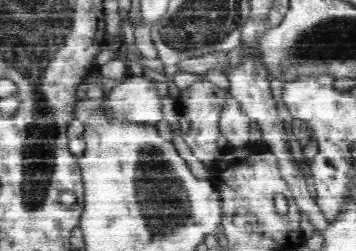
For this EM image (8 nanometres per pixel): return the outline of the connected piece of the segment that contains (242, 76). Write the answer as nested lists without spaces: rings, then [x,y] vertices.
[[[245,63],[242,67],[235,68],[228,76],[230,81],[229,92],[235,96],[240,103],[241,109],[247,113],[252,122],[259,125],[262,132],[262,142],[265,142],[270,150],[276,155],[278,161],[278,169],[280,171],[280,179],[282,186],[288,189],[294,197],[295,203],[301,213],[305,213],[305,217],[309,219],[313,234],[322,234],[324,229],[327,229],[328,219],[319,207],[316,199],[311,197],[311,193],[307,188],[307,181],[297,161],[295,155],[289,146],[291,139],[291,131],[285,127],[285,121],[281,119],[281,115],[277,113],[277,102],[273,98],[273,93],[267,80],[267,72],[263,72],[263,68],[259,68],[259,64]]]

